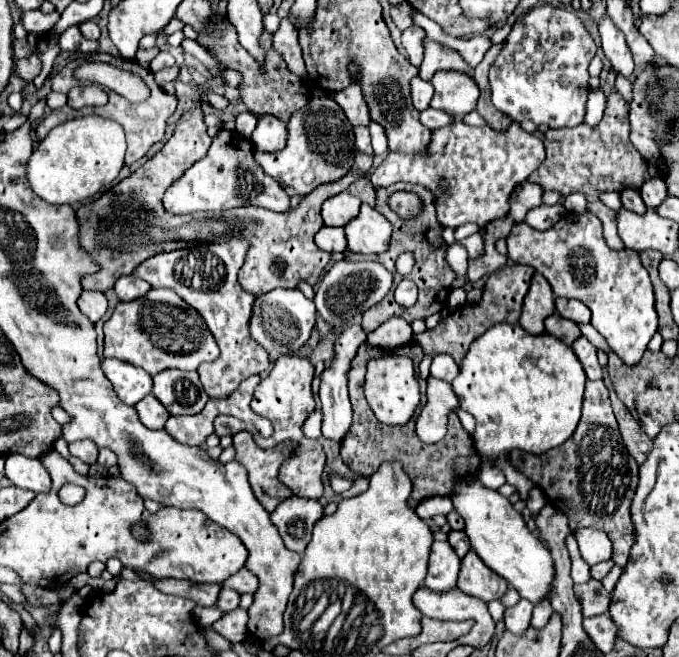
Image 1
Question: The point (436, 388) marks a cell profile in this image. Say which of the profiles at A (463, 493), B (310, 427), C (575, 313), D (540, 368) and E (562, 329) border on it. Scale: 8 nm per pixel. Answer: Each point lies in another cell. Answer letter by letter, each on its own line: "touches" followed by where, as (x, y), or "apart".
A: apart
B: apart
C: apart
D: touches (455, 394)
E: apart

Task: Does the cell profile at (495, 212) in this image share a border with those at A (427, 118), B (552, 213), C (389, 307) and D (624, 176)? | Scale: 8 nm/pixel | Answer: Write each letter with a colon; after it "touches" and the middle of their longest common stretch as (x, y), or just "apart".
A: touches (445, 126)
B: apart
C: touches (422, 186)
D: touches (541, 162)

